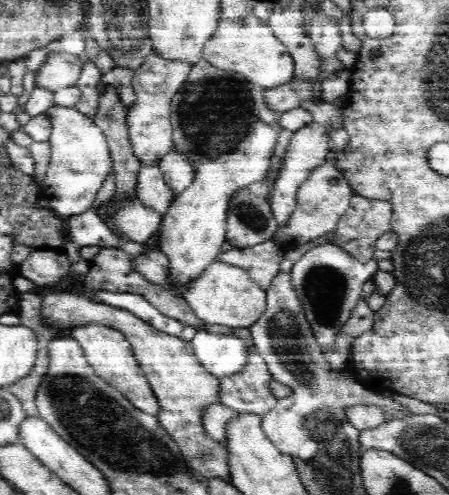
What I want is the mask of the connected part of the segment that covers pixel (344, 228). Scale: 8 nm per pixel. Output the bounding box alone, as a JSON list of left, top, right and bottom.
[333,193,393,262]

